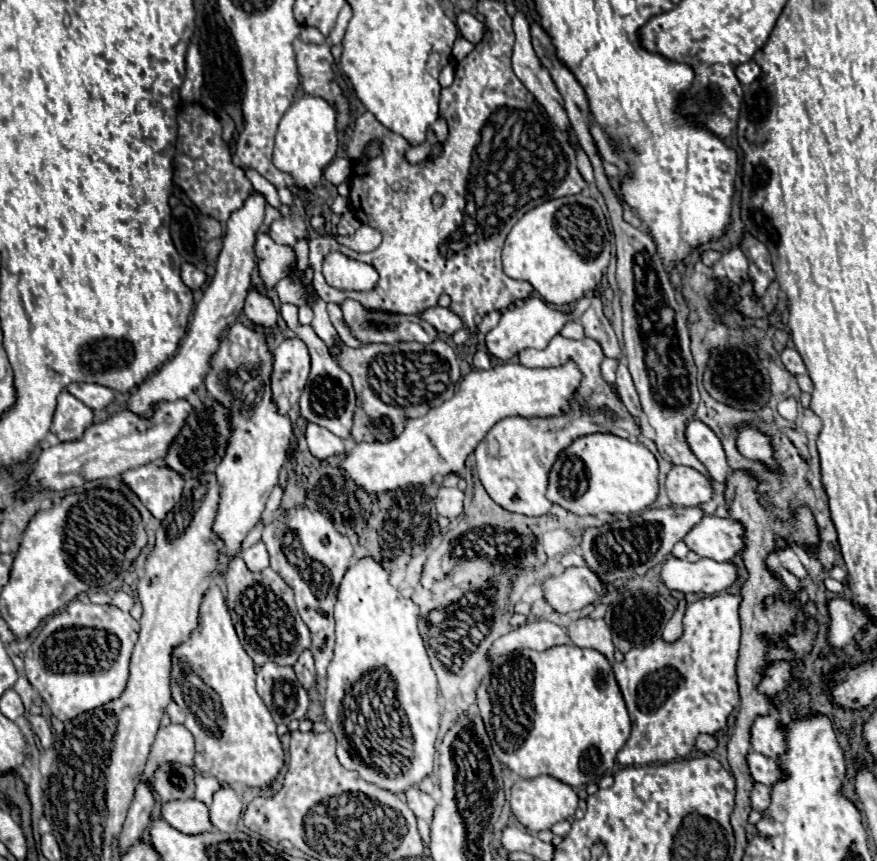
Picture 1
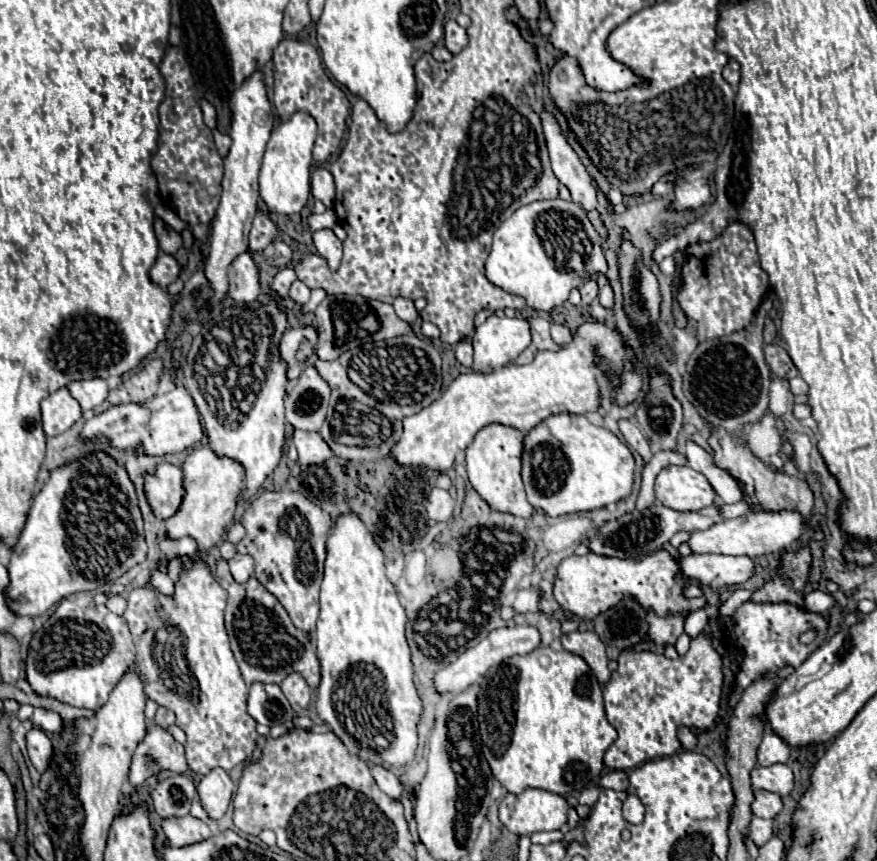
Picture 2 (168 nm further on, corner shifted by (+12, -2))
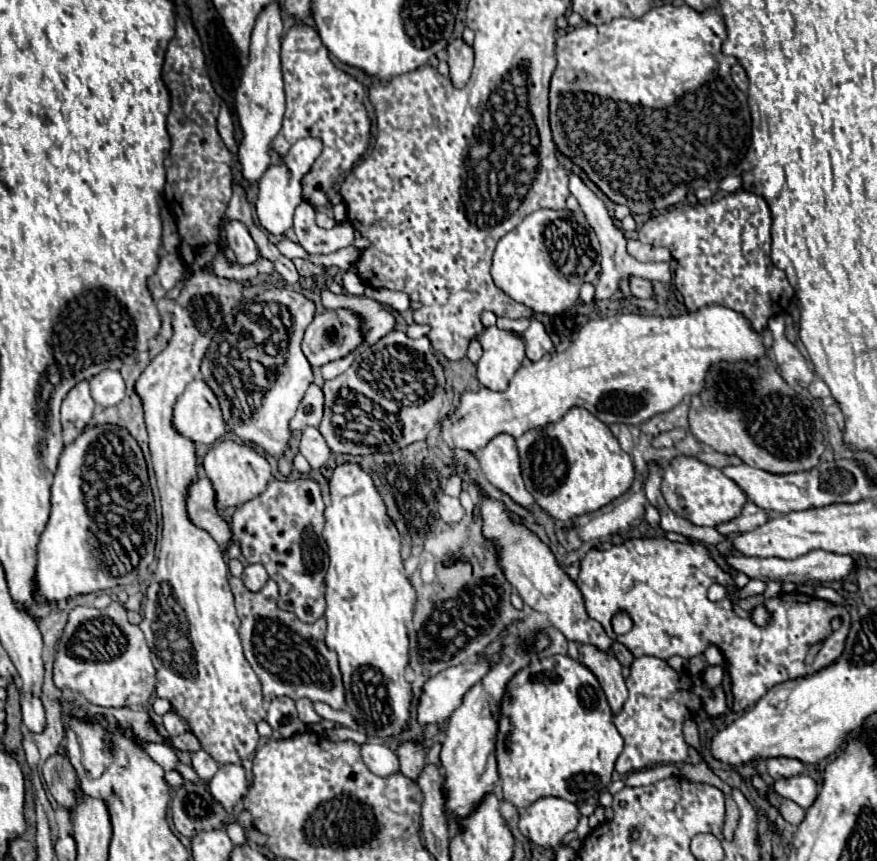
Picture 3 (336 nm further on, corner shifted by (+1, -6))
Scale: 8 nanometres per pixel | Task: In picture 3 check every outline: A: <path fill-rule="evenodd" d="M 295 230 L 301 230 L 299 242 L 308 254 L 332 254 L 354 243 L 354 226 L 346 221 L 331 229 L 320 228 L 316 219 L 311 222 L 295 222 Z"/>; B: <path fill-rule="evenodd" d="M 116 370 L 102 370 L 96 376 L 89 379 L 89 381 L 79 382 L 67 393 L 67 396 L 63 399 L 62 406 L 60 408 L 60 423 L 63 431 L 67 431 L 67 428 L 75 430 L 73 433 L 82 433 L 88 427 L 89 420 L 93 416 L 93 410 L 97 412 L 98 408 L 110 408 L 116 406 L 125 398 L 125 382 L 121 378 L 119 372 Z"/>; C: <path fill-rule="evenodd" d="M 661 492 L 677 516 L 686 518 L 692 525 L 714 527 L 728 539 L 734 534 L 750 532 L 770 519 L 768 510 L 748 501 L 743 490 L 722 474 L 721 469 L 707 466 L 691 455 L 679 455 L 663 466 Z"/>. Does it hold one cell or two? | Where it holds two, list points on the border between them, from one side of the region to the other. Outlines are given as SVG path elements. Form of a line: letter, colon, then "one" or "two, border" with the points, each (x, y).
A: one
B: two, border (88, 381), (89, 392), (97, 408)
C: two, border (747, 500), (737, 516), (730, 520), (719, 522), (714, 527)

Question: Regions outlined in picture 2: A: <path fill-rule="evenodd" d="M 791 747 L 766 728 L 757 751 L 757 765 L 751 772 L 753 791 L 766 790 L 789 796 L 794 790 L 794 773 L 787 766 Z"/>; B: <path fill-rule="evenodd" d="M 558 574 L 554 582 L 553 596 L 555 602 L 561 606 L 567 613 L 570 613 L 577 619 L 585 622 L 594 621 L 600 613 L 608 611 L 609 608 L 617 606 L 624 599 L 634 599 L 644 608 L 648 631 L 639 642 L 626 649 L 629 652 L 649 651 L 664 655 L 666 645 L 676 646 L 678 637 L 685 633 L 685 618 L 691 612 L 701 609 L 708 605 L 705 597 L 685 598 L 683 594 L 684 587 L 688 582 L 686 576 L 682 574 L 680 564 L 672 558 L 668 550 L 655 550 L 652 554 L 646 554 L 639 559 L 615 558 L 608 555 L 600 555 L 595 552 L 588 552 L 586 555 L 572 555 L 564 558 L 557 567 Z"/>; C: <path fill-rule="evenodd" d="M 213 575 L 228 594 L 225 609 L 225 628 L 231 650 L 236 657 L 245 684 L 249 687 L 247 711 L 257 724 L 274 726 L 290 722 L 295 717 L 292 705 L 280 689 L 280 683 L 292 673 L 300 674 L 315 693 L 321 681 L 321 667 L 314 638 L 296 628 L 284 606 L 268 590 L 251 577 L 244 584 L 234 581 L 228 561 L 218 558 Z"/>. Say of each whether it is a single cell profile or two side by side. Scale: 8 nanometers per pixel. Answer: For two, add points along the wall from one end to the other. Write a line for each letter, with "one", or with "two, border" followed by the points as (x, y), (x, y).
A: two, border (786, 764), (779, 762), (772, 765), (756, 765)
B: one
C: two, border (279, 685), (277, 683), (254, 682), (248, 686)

